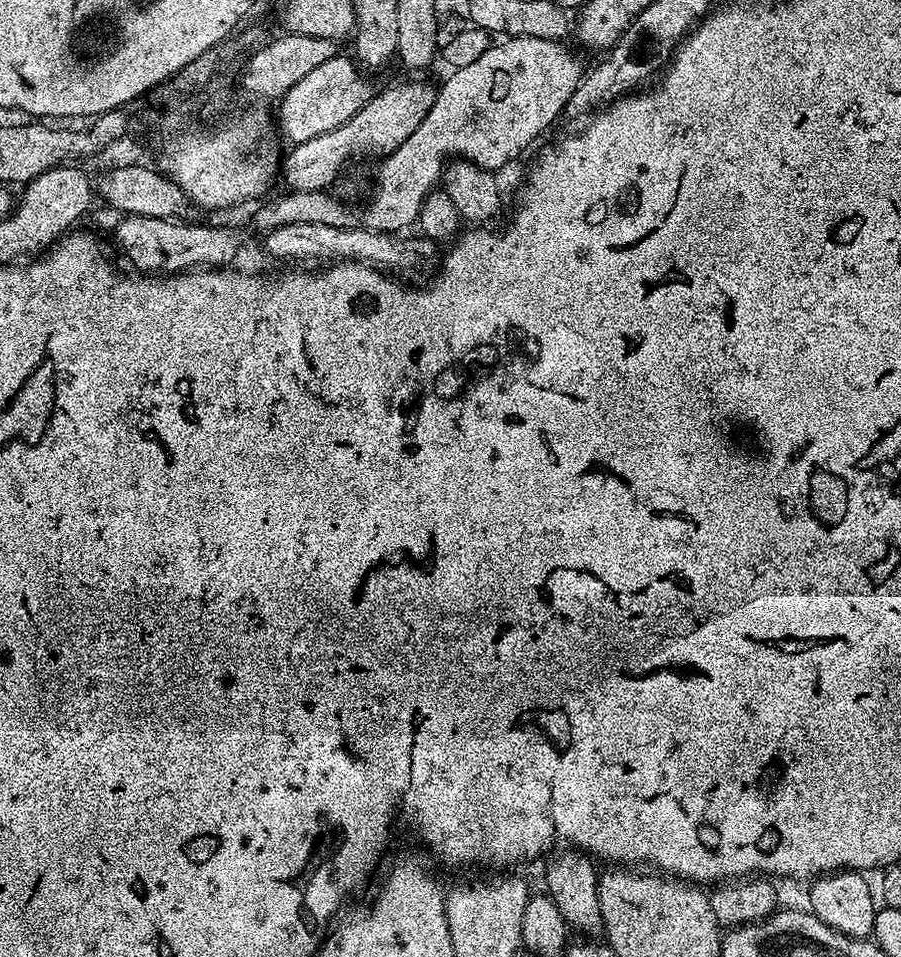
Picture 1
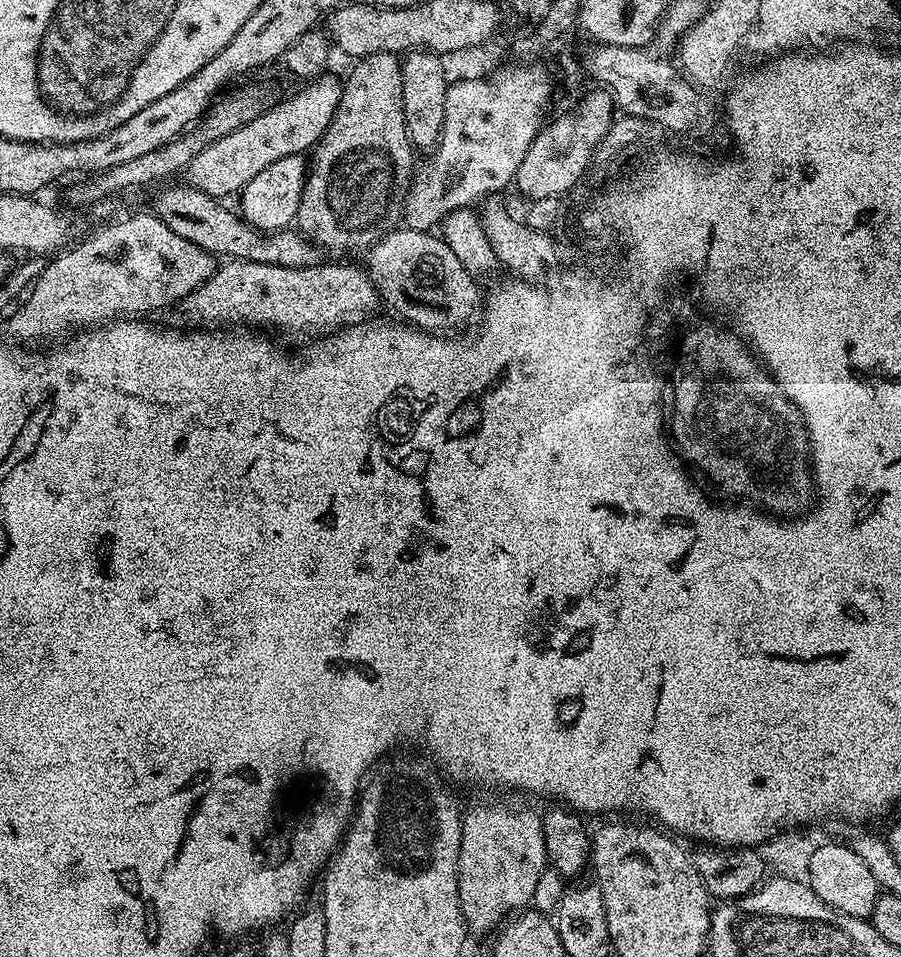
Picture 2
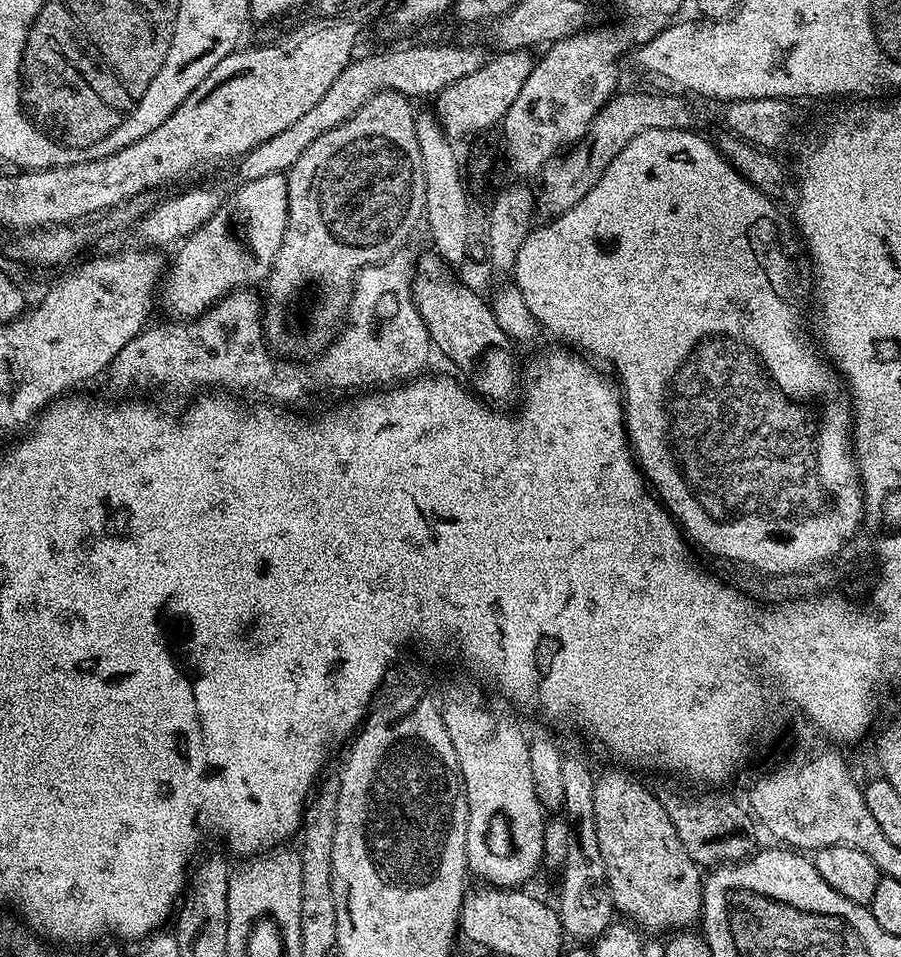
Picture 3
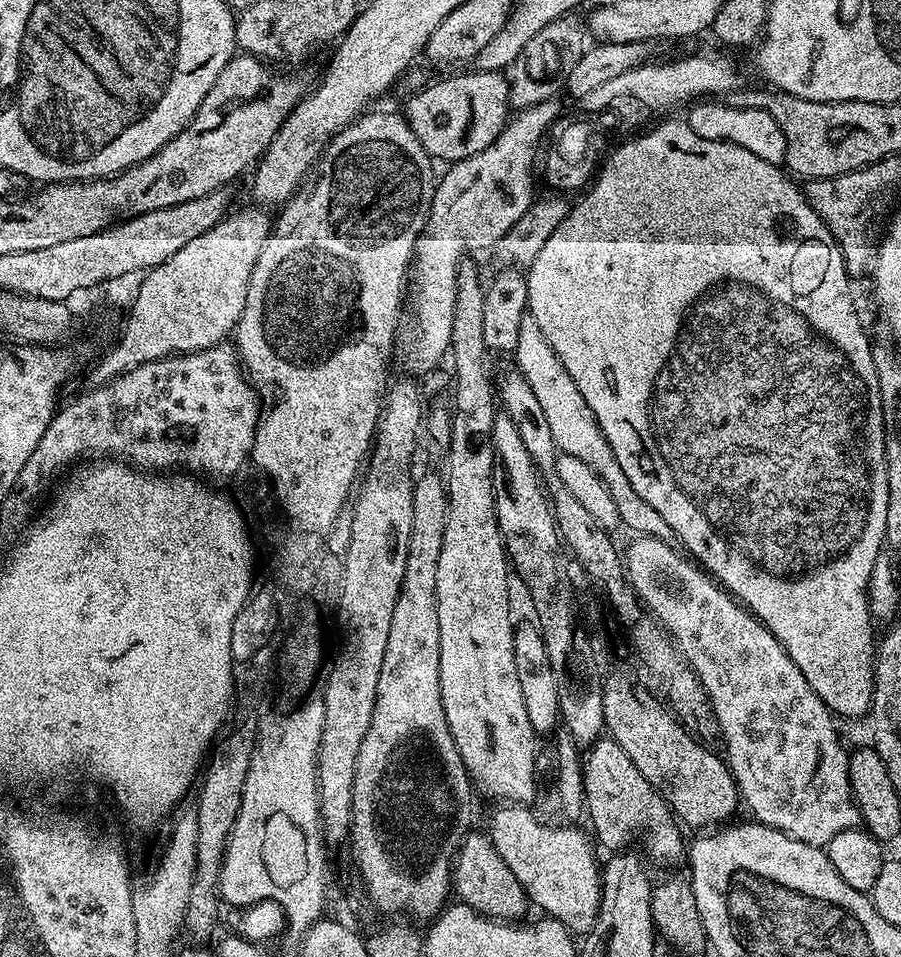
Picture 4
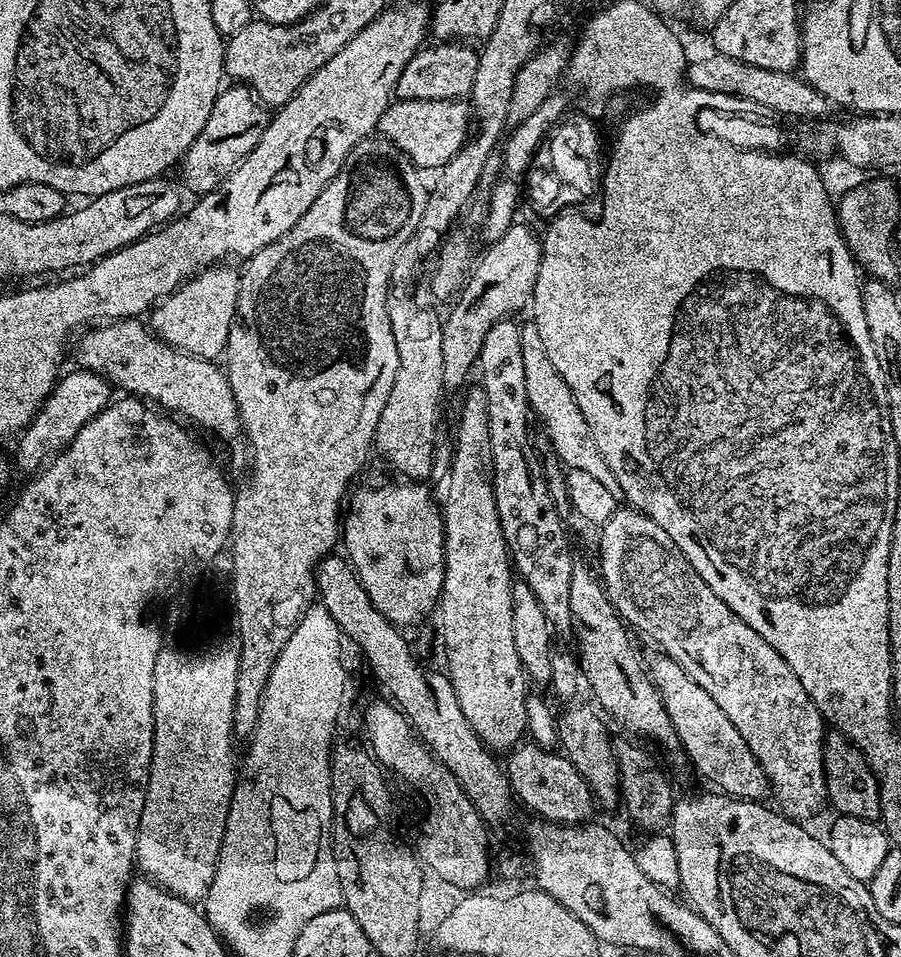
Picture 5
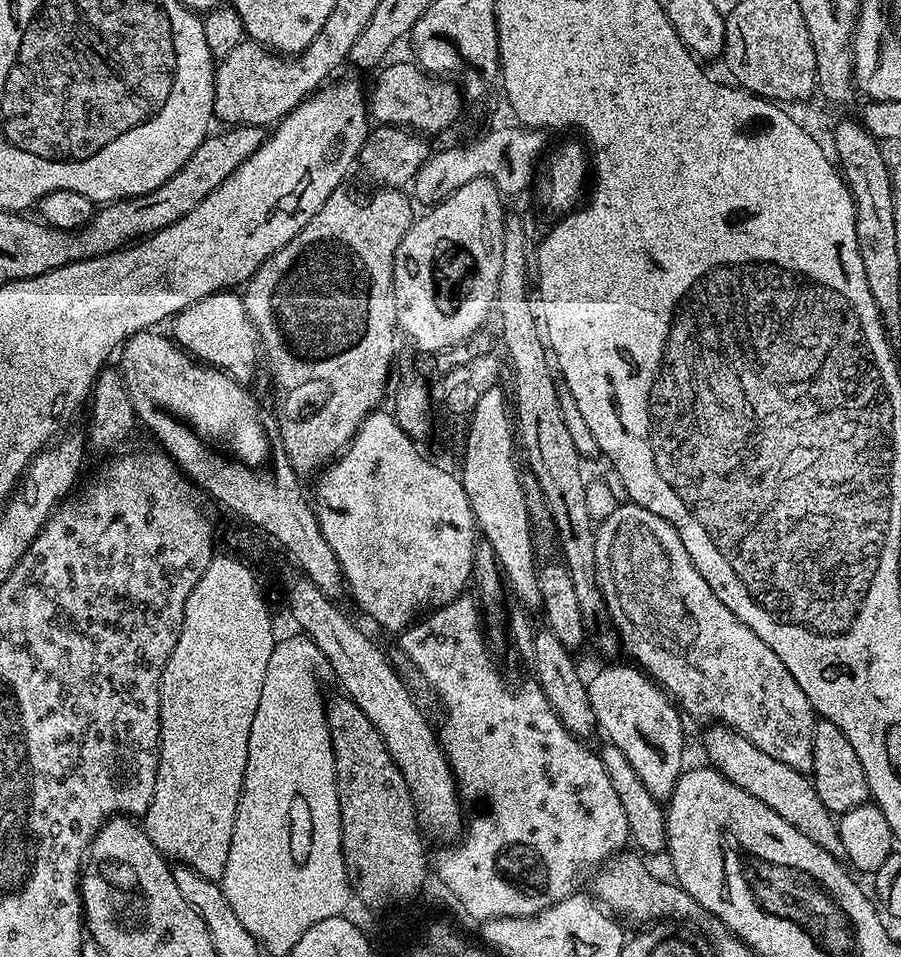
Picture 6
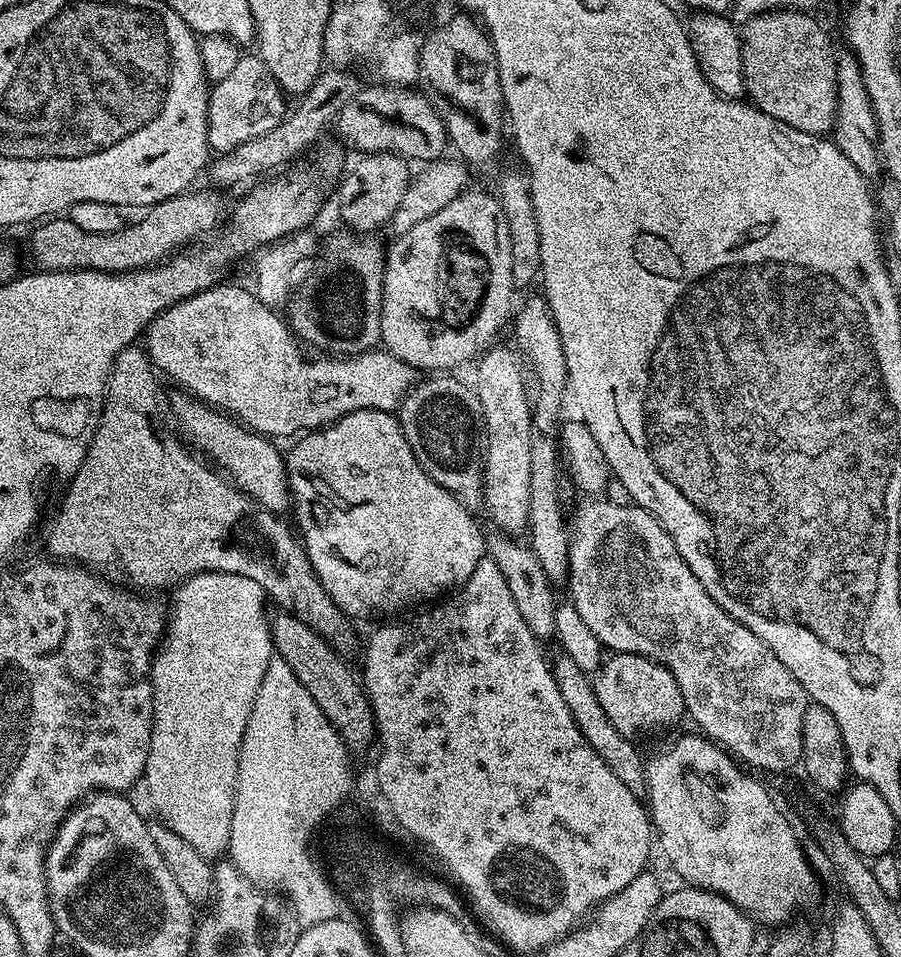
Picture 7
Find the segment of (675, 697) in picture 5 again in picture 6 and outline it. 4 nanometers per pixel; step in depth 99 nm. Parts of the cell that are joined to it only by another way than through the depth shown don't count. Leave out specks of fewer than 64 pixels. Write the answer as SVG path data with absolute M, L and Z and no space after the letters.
M728 725L711 726L702 740L708 758L707 763L730 782L734 782L734 786L746 790L746 794L754 794L758 802L766 802L766 806L770 806L774 814L786 818L786 822L790 822L790 826L806 834L810 842L818 842L822 850L826 850L831 856L839 857L842 853L840 829L833 813L828 812L826 806L822 806L822 798L818 798L811 779L805 773L786 766L786 762L778 762L777 759L758 750L744 735Z

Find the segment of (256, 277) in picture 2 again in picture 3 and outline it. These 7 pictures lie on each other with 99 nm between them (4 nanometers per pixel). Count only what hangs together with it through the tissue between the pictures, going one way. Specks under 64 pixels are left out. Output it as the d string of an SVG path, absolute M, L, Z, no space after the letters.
M400 258L371 264L357 272L346 305L349 324L340 341L325 356L318 357L316 365L291 364L288 358L272 361L273 353L264 339L262 300L252 290L248 286L237 288L199 316L145 327L118 350L108 365L109 386L120 392L148 392L151 388L192 393L197 390L249 392L260 396L256 398L261 401L288 406L303 394L304 375L320 388L331 384L336 388L358 388L362 384L396 386L419 377L427 369L424 367L428 355L434 352L432 336L412 299L409 269L408 272L404 269Z

